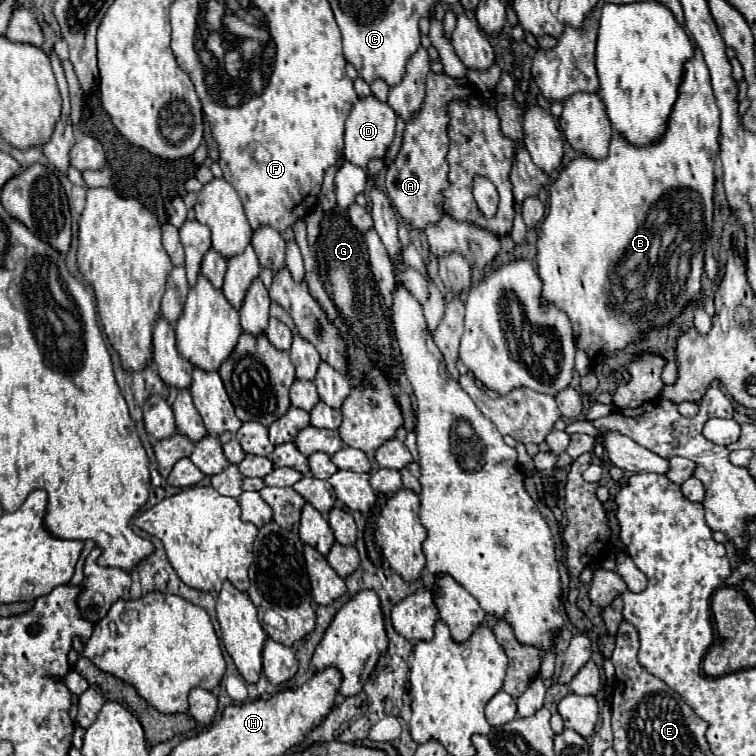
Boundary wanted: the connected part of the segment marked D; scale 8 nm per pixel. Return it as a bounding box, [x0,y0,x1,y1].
[343,95,397,169]

